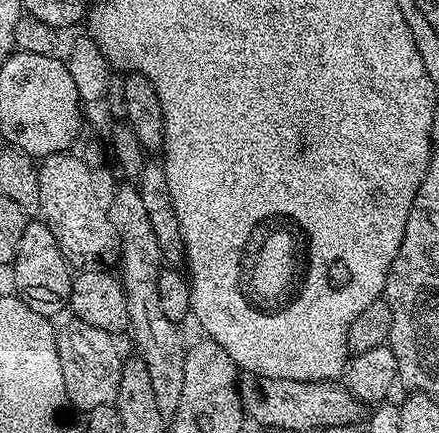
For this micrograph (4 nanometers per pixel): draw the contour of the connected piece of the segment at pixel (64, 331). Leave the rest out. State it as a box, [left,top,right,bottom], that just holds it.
[56,320,124,413]

